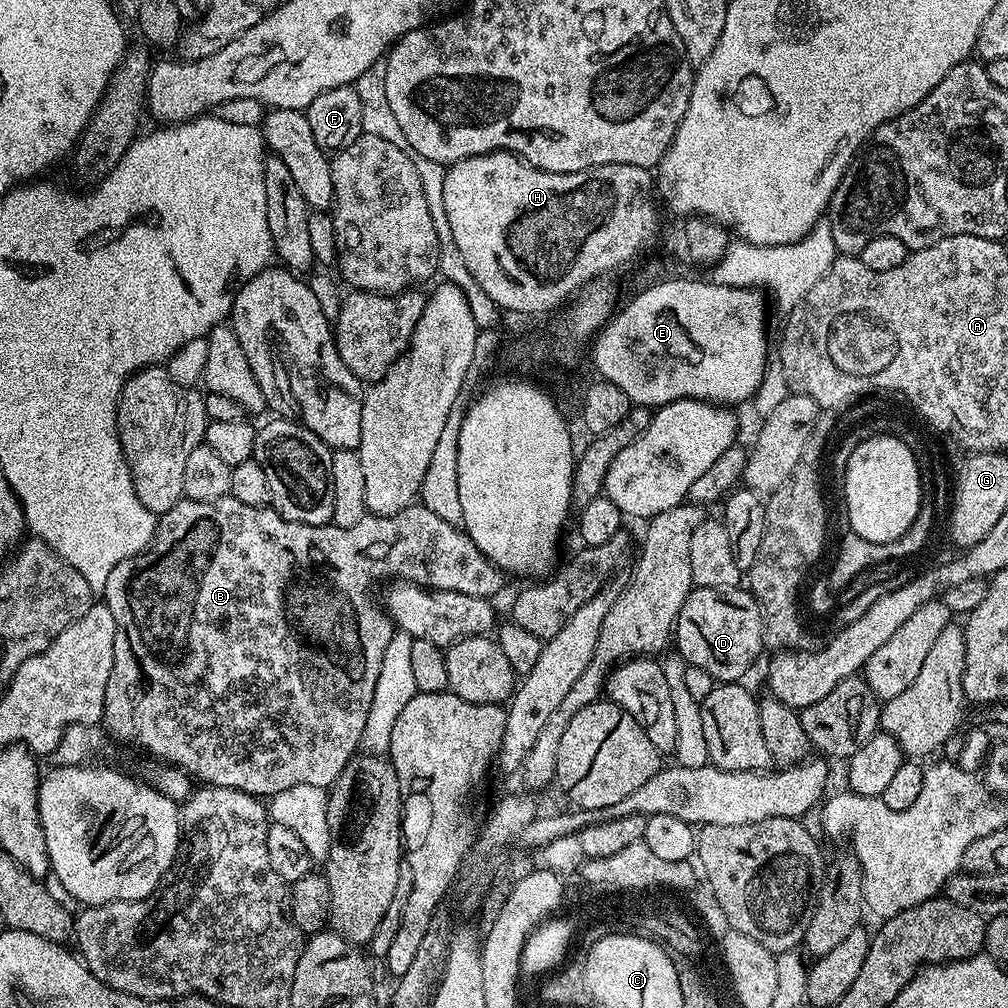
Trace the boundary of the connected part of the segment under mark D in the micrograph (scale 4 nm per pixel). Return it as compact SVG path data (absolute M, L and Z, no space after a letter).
M693 587L676 619L674 629L675 651L684 659L685 665L706 670L716 682L740 682L752 668L752 663L760 656L760 647L765 647L764 616L760 613L760 603L751 592L743 587L697 588Z

